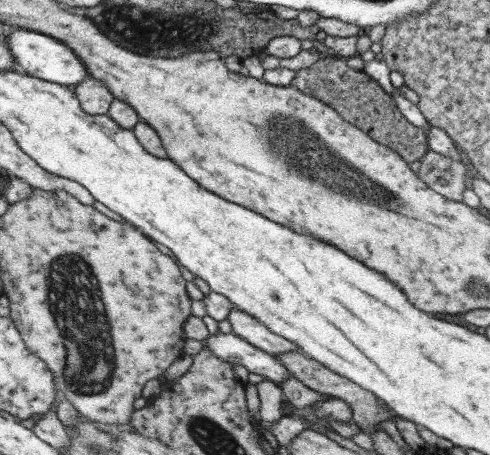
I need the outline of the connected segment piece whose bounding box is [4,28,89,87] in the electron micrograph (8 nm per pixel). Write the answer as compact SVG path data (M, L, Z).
M16 28L6 29L4 35L10 58L19 66L19 69L25 70L27 75L67 87L89 78L89 74L85 72L85 66L81 64L81 61L71 53L67 46L64 46L60 41L54 40L51 36L31 32L29 29Z

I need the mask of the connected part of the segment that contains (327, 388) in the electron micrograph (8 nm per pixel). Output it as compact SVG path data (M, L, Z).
M283 352L283 354L273 355L281 365L285 365L287 371L291 373L291 376L307 386L307 388L313 389L315 392L326 394L328 397L335 397L339 400L343 400L345 404L349 404L352 414L352 422L355 423L361 432L367 434L375 431L377 424L383 422L383 420L391 420L393 414L389 413L387 407L383 407L381 402L375 395L372 395L369 391L363 390L358 384L343 378L335 374L335 371L330 371L329 368L323 366L323 363L310 359L303 355L301 352Z

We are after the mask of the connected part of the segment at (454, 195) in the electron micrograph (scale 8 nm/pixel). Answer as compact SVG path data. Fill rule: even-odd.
M427 150L419 160L418 177L437 194L447 200L461 202L465 190L466 165L433 151Z

